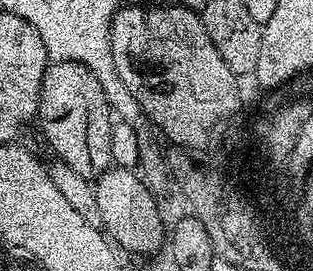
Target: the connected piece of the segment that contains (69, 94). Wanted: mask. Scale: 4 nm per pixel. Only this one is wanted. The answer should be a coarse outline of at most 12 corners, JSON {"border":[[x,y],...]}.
{"border":[[83,63],[47,66],[36,123],[89,181],[112,166],[112,104]]}

